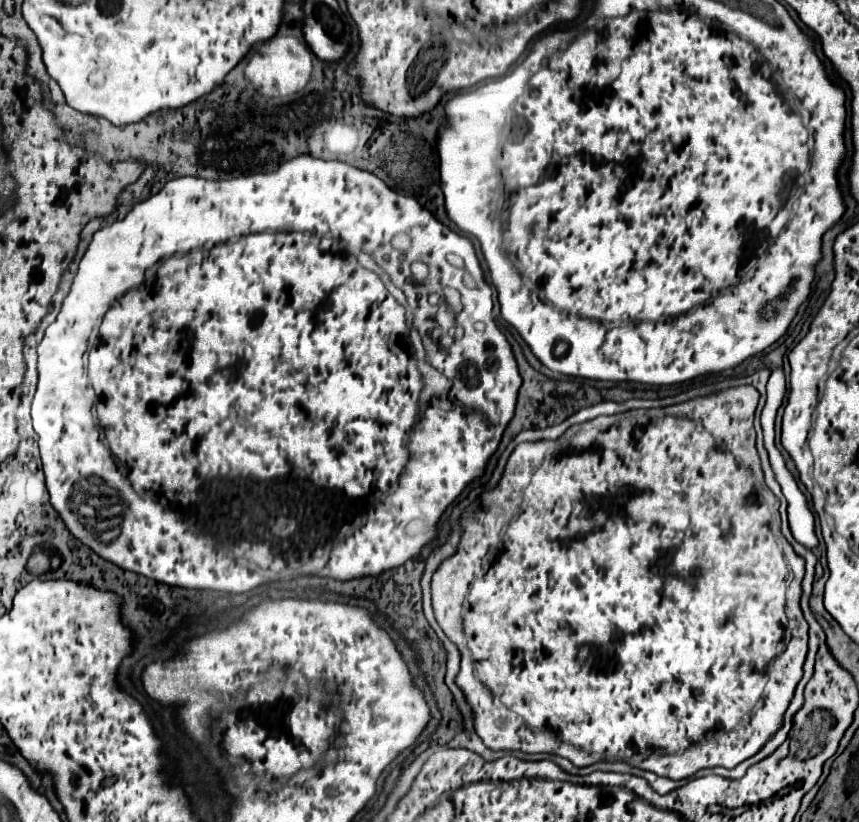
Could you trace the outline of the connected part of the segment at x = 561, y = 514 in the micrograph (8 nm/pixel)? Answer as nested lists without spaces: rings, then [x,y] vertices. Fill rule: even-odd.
[[[740,386],[740,388],[730,388],[724,392],[712,394],[712,396],[694,398],[694,400],[684,402],[684,404],[650,410],[646,414],[646,418],[636,416],[636,424],[634,426],[630,424],[630,430],[626,424],[622,428],[622,414],[614,414],[614,416],[598,416],[598,418],[584,422],[584,424],[574,424],[558,440],[538,440],[538,442],[518,444],[508,458],[508,464],[506,464],[506,470],[504,470],[500,484],[492,490],[492,494],[480,496],[464,512],[464,518],[462,518],[464,534],[462,534],[460,548],[454,556],[444,560],[444,564],[440,564],[440,568],[432,576],[432,606],[434,606],[434,614],[436,614],[440,628],[444,630],[444,634],[448,634],[448,638],[460,650],[462,662],[460,662],[460,672],[456,676],[456,686],[462,690],[466,702],[470,704],[472,714],[474,714],[474,728],[488,748],[492,748],[492,750],[520,750],[520,752],[530,752],[530,754],[534,754],[534,752],[556,754],[556,756],[568,758],[574,766],[590,766],[590,764],[596,764],[602,760],[610,760],[610,762],[622,760],[630,766],[656,772],[658,776],[666,776],[670,780],[684,780],[684,778],[694,776],[702,768],[714,768],[714,766],[734,768],[734,766],[738,766],[746,758],[754,756],[768,742],[768,738],[782,726],[782,718],[784,718],[784,712],[786,712],[786,708],[794,696],[794,688],[802,678],[800,676],[802,664],[804,664],[806,652],[808,652],[808,624],[806,624],[802,610],[800,610],[800,604],[798,604],[800,602],[800,580],[804,576],[804,560],[800,556],[796,556],[794,552],[788,552],[784,556],[788,540],[780,532],[780,514],[778,514],[780,502],[764,482],[764,474],[762,474],[762,466],[760,466],[758,456],[756,456],[756,472],[752,472],[752,436],[756,436],[752,422],[754,422],[754,412],[756,412],[758,400],[760,400],[760,394],[754,386]],[[670,416],[686,418],[690,422],[670,422]],[[492,508],[500,508],[502,514],[494,514]],[[746,716],[750,716],[750,722],[742,724]]]

